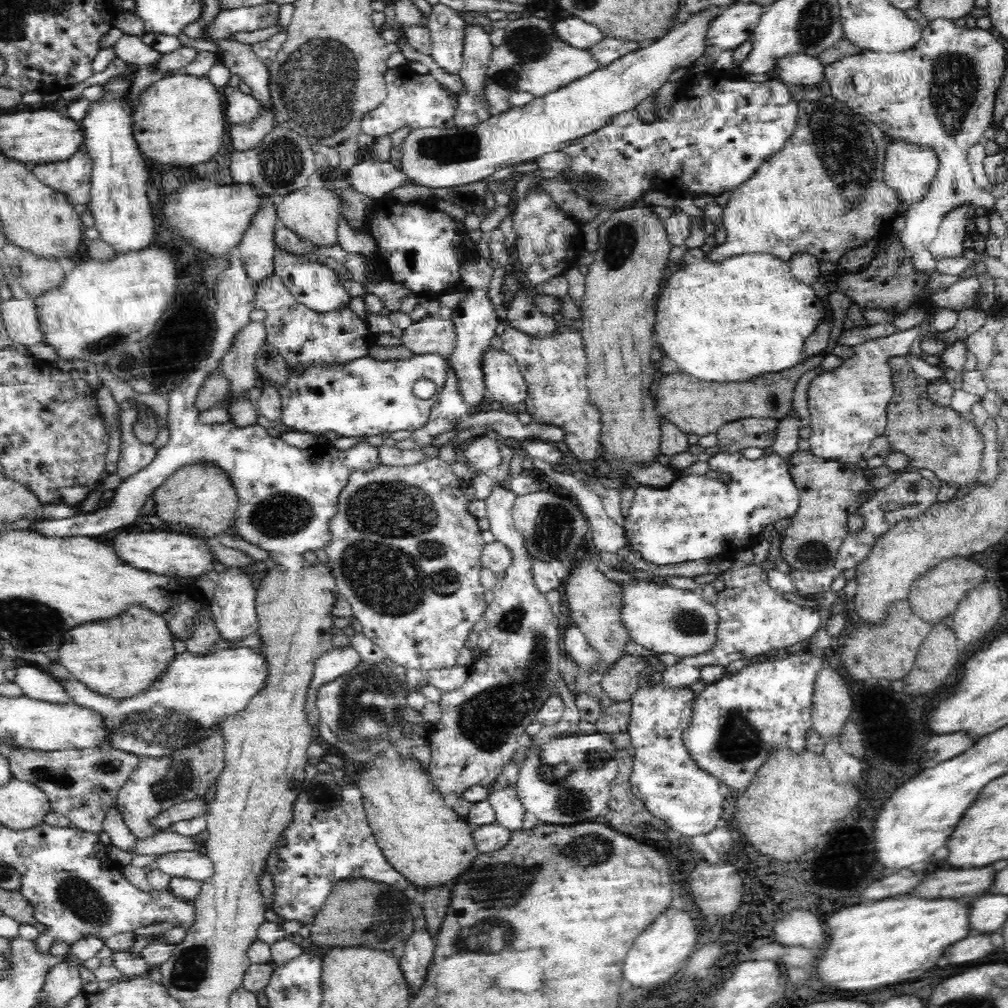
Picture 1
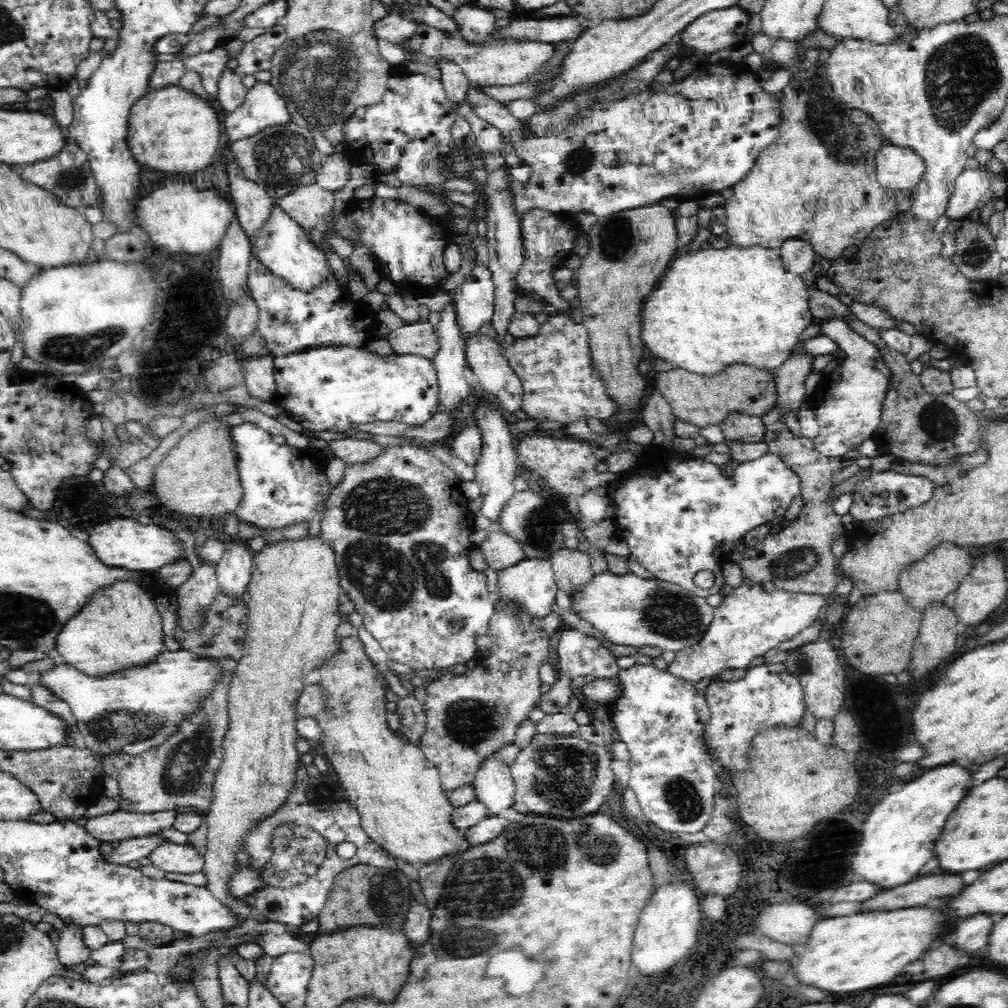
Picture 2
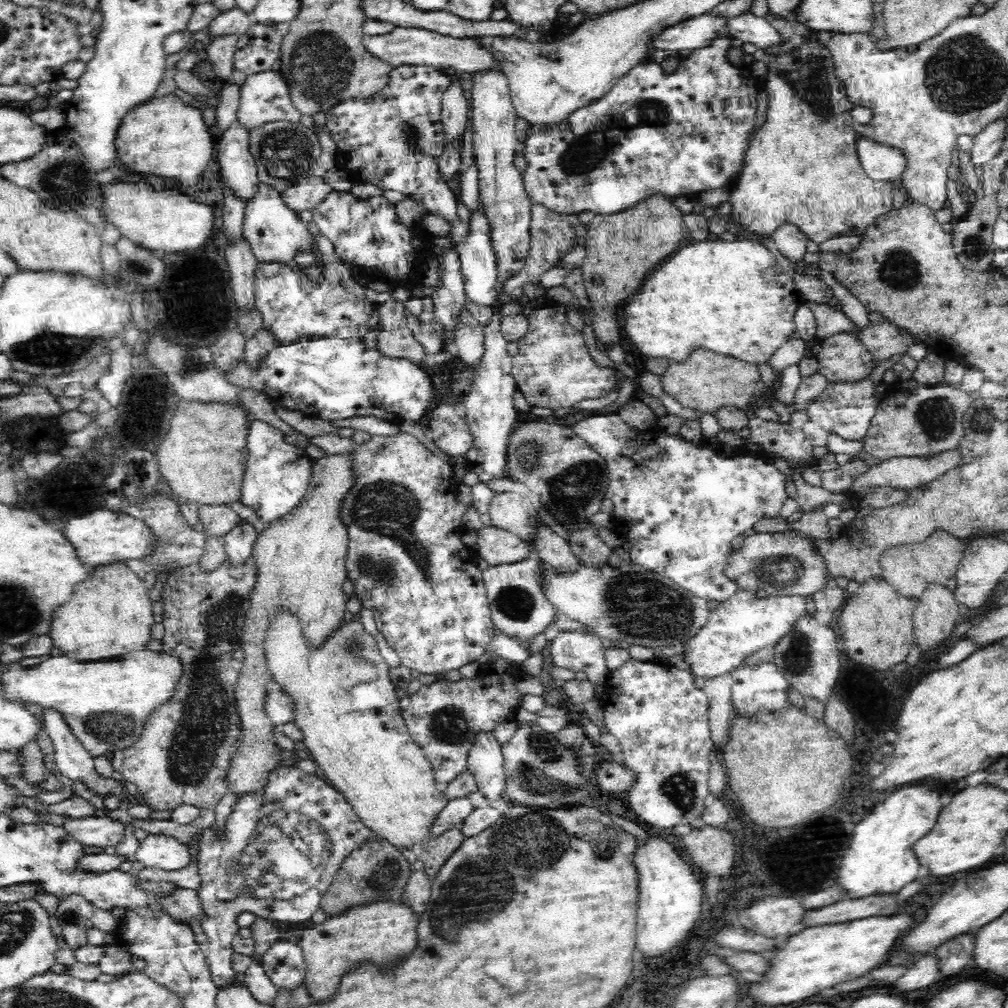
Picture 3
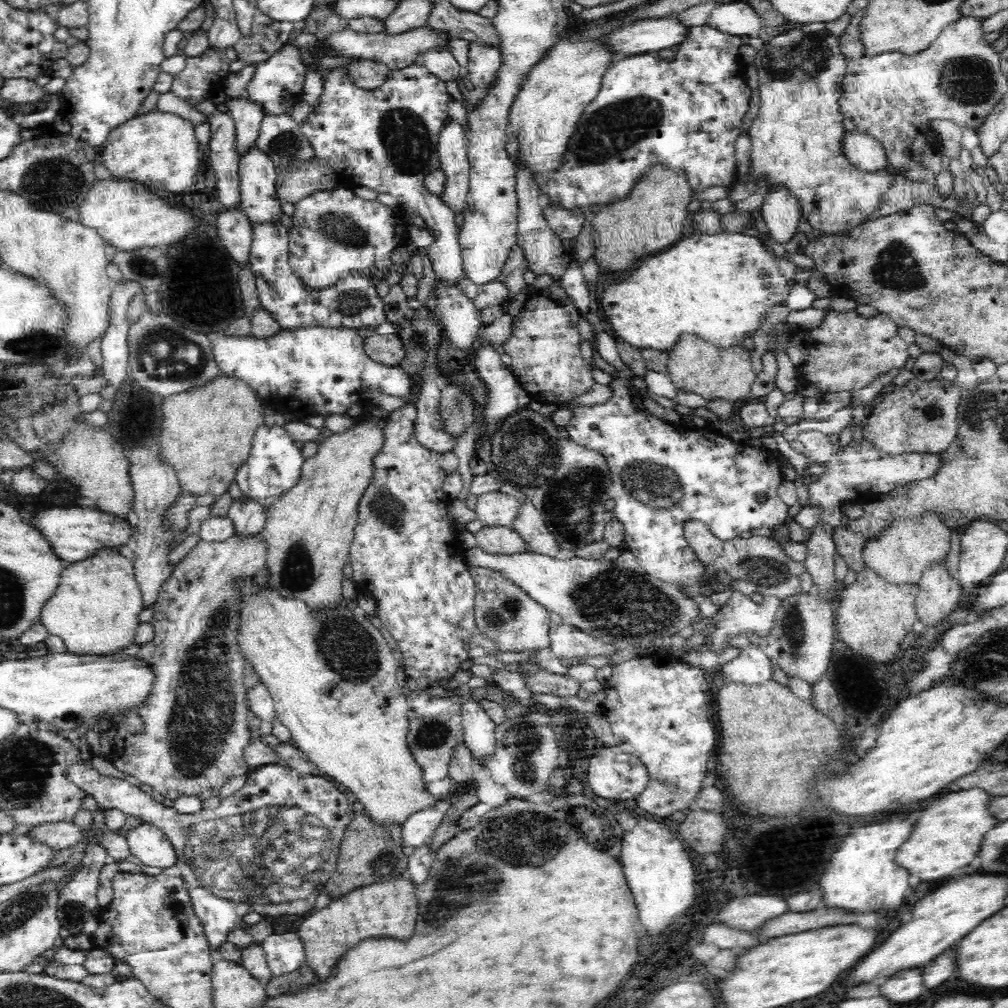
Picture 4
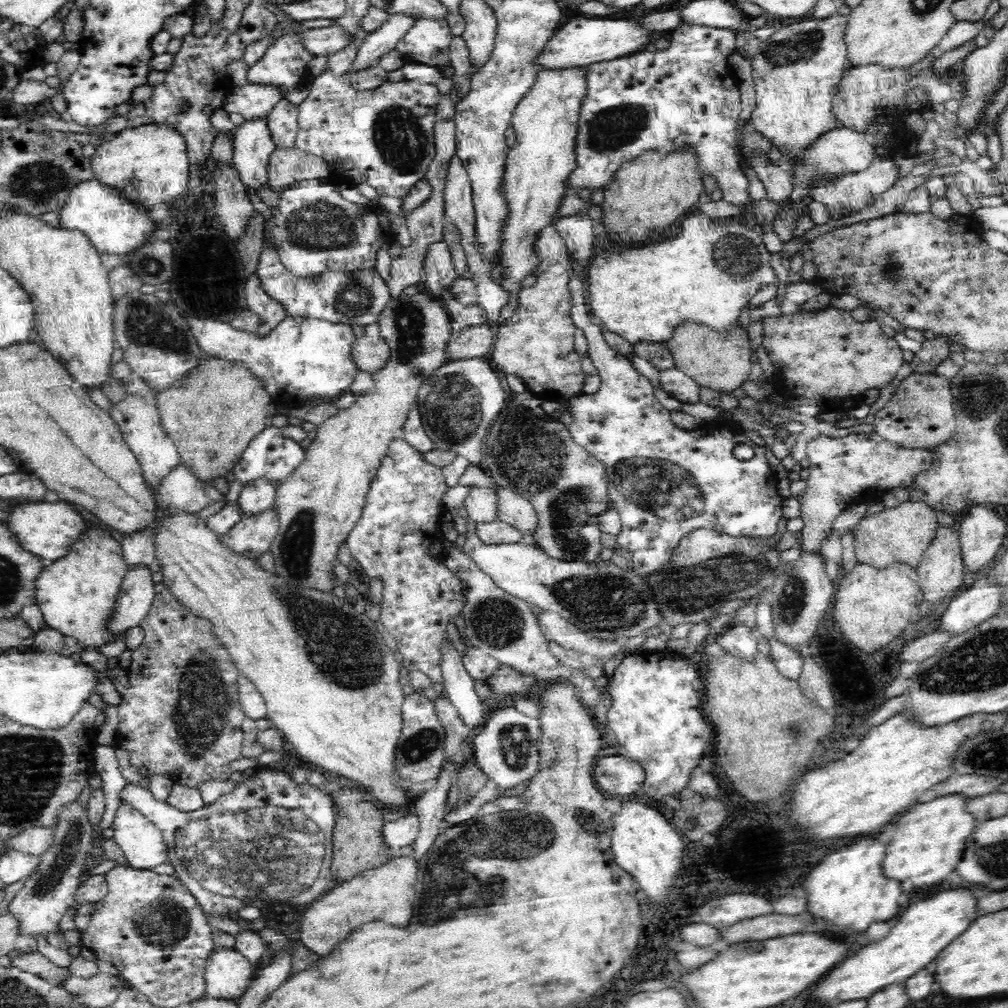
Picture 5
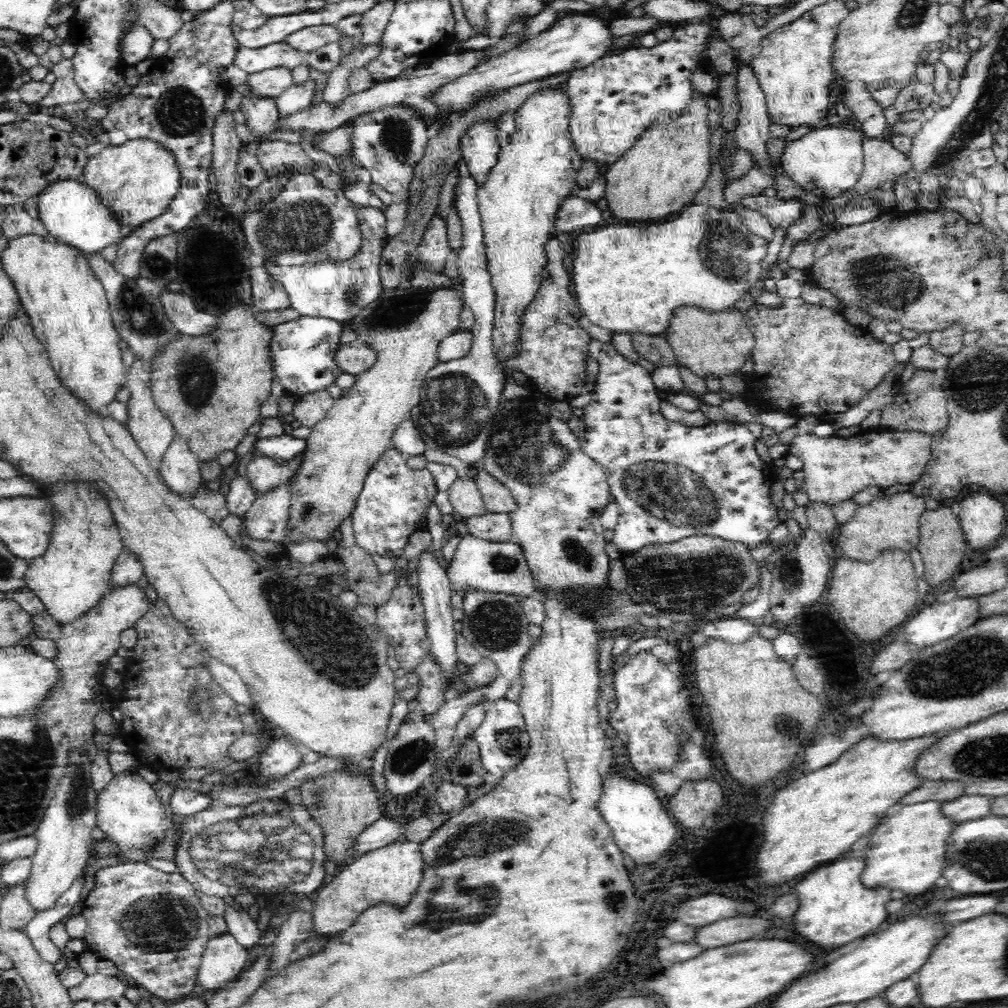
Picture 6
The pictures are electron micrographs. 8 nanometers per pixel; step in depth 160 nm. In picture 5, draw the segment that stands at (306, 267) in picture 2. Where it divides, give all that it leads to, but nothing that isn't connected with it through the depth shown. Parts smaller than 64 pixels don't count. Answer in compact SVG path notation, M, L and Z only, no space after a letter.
M266 117L244 121L235 130L232 139L234 139L233 166L238 171L240 181L246 189L254 189L259 192L261 186L269 182L267 166L271 153L276 149L276 145L273 143L271 134L269 133Z

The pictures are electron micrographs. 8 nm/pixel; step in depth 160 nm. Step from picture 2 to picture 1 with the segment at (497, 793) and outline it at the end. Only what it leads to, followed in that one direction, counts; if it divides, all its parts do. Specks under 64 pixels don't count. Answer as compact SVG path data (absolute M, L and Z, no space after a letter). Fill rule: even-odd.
M503 777L494 780L488 787L488 802L494 807L496 823L511 833L522 829L525 808L520 802L515 788ZM495 786L495 788L493 788Z

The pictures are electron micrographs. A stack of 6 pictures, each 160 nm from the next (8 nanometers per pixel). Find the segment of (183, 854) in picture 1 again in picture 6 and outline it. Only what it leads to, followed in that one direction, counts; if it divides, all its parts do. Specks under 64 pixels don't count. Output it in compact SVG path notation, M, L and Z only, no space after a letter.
M137 767L117 775L97 793L97 826L107 834L107 838L124 849L124 856L132 862L146 862L145 852L173 824L173 816L168 802L162 803L152 785L136 772Z

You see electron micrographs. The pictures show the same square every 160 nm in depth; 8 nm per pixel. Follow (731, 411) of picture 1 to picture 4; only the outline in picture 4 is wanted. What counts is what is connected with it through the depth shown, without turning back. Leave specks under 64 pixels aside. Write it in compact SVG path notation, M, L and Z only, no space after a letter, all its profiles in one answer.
M682 334L668 353L666 373L675 387L690 389L706 402L721 398L738 405L750 400L748 394L757 373L752 368L750 352L742 344L718 347L694 334Z

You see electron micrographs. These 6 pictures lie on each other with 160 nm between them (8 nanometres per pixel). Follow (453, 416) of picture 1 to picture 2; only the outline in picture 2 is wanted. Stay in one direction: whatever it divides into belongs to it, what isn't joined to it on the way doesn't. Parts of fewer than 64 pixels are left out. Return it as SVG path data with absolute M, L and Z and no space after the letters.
M450 292L450 300L446 302L444 309L440 310L441 319L436 324L437 342L440 343L440 350L434 356L432 363L437 372L437 381L439 384L439 410L444 412L454 412L456 408L460 408L460 404L468 398L472 393L472 387L466 381L464 376L464 368L466 368L465 358L465 342L462 342L461 332L458 321L458 313L455 311L456 302L453 298L453 292Z

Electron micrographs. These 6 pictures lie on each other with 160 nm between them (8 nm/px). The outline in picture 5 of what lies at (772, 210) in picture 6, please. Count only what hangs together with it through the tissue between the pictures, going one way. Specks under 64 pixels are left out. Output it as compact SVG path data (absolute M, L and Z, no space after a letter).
M683 22L671 32L668 48L655 51L638 51L628 56L595 62L586 67L585 94L581 101L577 122L576 167L569 179L568 193L577 190L606 191L614 173L625 162L640 157L645 150L658 149L672 152L684 145L692 145L699 158L703 176L710 176L718 183L723 199L736 208L745 208L753 202L748 195L749 179L741 168L737 152L738 120L740 118L740 87L730 86L735 74L728 58L736 52L736 31Z

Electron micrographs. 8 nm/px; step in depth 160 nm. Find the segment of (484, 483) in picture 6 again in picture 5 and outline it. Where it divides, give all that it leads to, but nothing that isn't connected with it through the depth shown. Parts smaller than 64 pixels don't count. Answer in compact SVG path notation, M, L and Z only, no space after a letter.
M502 486L494 490L498 497L496 512L499 520L517 528L528 542L531 542L531 532L537 520L533 512L532 503L528 502L520 493L514 492Z

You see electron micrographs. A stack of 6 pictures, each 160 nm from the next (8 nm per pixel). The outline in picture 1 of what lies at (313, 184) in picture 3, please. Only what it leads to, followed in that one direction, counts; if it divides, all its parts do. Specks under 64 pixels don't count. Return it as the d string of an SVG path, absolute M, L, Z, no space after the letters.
M304 186L304 188L278 199L276 207L278 221L296 233L298 238L305 240L309 246L320 248L320 246L336 246L336 244L339 244L339 199L330 190L323 187Z

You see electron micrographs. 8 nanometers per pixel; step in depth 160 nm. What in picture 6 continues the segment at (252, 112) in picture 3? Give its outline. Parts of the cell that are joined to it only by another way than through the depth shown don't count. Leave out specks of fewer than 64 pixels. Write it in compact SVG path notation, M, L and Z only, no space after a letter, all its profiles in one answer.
M286 42L268 44L262 48L246 48L244 45L238 45L236 53L233 54L233 64L251 75L274 65L296 68L304 61L304 55L302 51L293 49Z

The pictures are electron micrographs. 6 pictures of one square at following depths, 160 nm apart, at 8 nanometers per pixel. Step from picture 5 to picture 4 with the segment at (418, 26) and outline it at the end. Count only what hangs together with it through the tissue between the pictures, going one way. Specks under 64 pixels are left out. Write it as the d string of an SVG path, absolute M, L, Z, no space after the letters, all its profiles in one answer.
M430 48L414 63L428 68L432 74L444 82L461 79L465 71L464 67L447 48L440 48L440 50Z

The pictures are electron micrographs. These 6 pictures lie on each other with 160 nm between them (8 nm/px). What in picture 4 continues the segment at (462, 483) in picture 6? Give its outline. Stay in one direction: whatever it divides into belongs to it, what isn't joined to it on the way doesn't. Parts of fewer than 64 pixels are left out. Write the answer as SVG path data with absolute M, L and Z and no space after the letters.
M501 491L488 492L477 496L474 511L483 526L512 528L512 522L520 510L520 499Z

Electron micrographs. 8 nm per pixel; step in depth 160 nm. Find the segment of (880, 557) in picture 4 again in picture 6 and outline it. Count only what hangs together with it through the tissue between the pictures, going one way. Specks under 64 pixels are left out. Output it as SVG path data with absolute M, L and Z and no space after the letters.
M900 491L888 496L880 496L868 506L860 506L852 520L840 528L838 546L842 550L842 557L850 560L872 561L882 549L900 548L908 552L917 548L918 534L917 518L920 516L926 505L924 497L916 496L909 491Z

